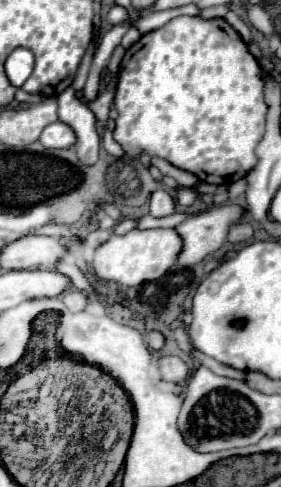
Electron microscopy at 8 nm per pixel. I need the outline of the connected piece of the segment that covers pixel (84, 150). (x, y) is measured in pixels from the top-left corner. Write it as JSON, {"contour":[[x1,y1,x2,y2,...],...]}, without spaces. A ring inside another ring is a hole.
{"contour":[[65,89,59,97,59,119,67,125,71,125,71,129,77,135,77,155,79,159,83,159,83,163,93,165,97,161,97,153,99,153,99,135,97,135,97,119,93,115,93,111,83,105,77,97,73,89]]}

